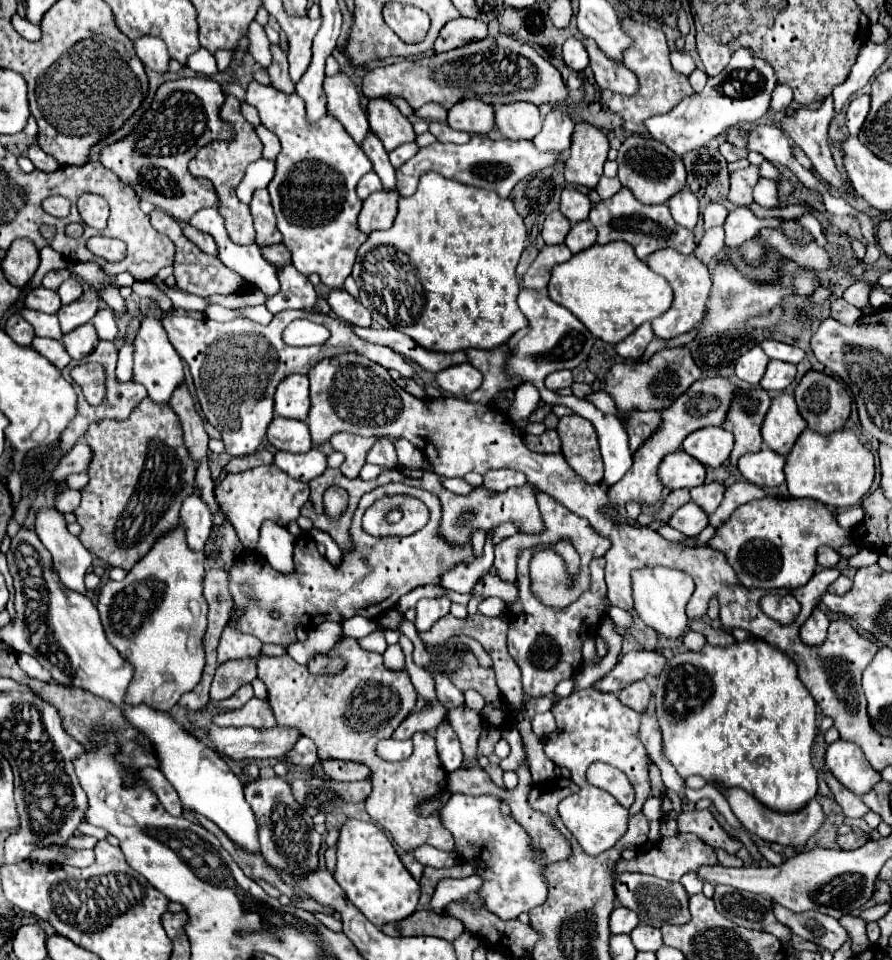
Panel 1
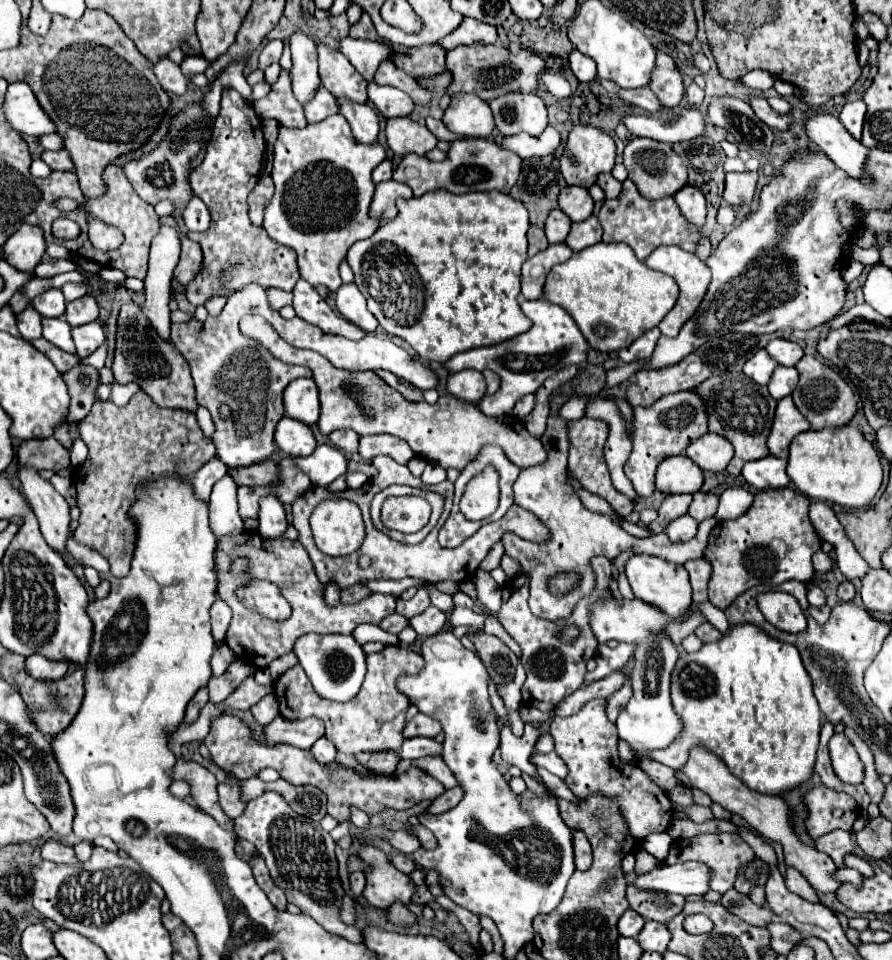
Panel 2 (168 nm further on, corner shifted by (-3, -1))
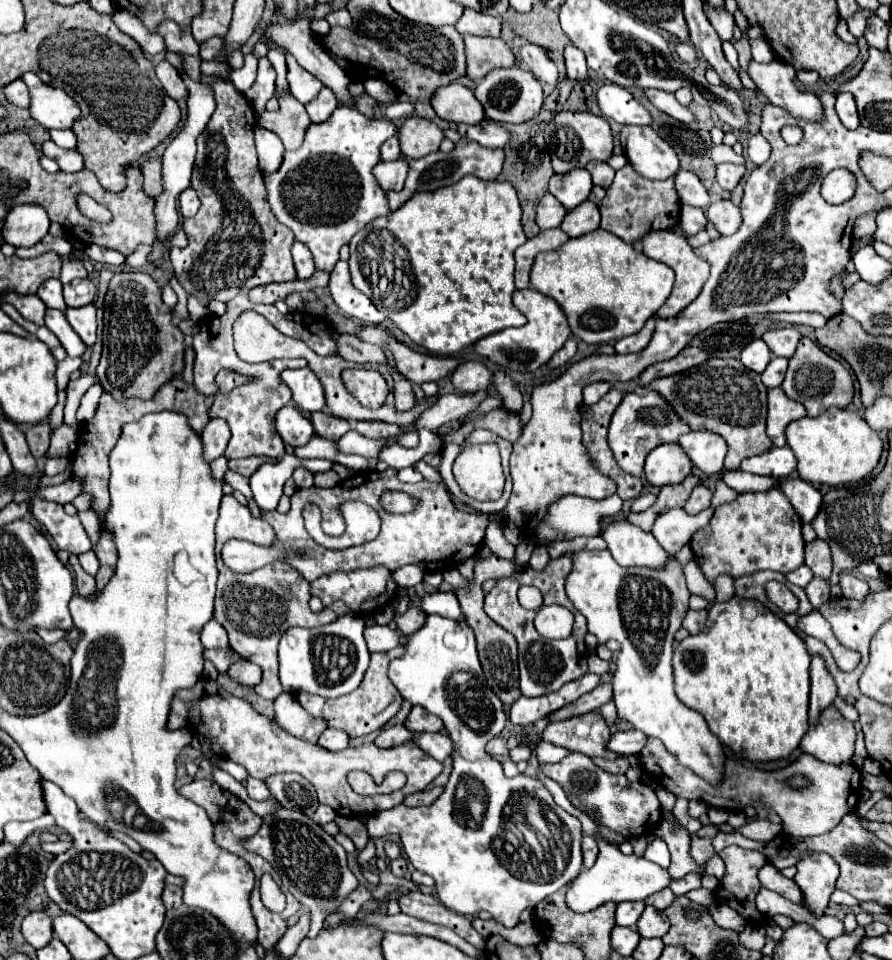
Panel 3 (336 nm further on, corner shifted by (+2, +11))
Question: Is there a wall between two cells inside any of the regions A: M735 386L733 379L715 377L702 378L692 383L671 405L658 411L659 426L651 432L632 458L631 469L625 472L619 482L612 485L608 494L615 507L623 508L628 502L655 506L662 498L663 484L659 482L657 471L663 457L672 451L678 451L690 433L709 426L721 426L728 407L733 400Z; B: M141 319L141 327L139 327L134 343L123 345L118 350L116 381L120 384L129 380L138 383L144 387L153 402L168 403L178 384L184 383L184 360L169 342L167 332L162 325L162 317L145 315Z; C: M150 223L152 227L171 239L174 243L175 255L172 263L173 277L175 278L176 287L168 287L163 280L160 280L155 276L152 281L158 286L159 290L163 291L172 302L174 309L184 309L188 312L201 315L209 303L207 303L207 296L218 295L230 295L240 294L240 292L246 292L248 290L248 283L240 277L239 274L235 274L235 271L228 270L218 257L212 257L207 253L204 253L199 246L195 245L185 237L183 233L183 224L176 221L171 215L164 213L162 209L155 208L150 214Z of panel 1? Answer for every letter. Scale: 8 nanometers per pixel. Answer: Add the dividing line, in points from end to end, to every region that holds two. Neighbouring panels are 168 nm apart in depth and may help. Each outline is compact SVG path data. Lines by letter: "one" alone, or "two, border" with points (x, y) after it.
A: one
B: two, border (132, 344), (131, 362), (130, 380)
C: two, border (175, 287), (191, 292), (206, 298)

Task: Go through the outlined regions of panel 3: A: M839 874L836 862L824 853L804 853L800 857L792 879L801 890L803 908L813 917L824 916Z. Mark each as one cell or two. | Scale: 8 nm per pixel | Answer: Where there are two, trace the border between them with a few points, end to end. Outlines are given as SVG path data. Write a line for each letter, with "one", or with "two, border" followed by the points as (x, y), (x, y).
A: one

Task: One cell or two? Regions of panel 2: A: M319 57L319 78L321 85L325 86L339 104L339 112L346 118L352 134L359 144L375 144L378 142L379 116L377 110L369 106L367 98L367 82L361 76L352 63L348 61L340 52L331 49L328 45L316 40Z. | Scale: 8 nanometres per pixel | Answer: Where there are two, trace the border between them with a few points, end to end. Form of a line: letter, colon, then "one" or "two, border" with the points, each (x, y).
A: two, border (337, 99), (344, 98), (356, 103), (366, 104)

